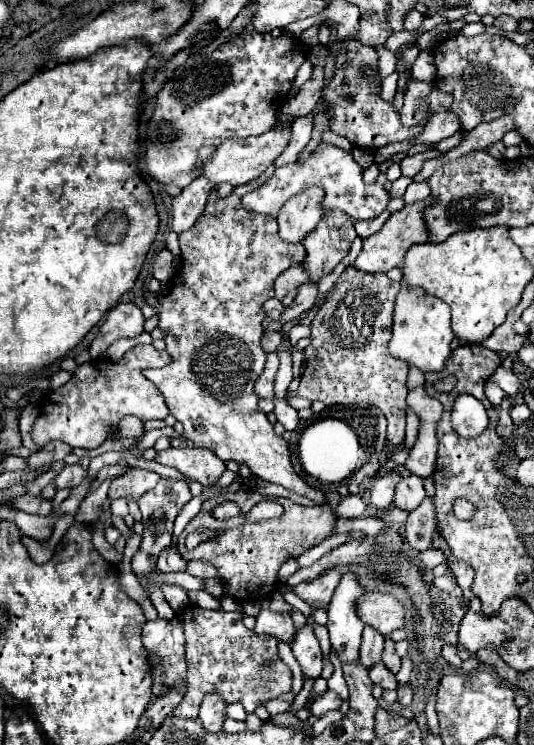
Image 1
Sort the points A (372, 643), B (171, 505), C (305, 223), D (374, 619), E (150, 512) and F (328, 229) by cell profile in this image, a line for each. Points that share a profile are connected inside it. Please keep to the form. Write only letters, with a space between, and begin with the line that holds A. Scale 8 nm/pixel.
A
B E
C
D
F

